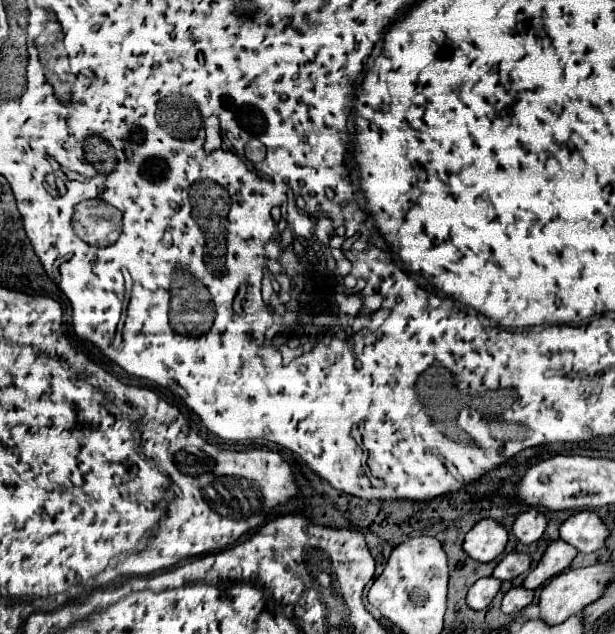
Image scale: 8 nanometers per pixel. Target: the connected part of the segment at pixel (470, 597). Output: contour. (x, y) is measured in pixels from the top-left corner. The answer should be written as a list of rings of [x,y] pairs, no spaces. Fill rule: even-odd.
[[[494,577],[478,579],[478,581],[470,587],[470,591],[468,591],[468,595],[466,595],[468,607],[472,607],[472,609],[476,609],[476,611],[488,607],[490,601],[494,599],[494,595],[498,593],[498,589],[500,589],[500,581],[498,581],[498,579],[494,579]]]

